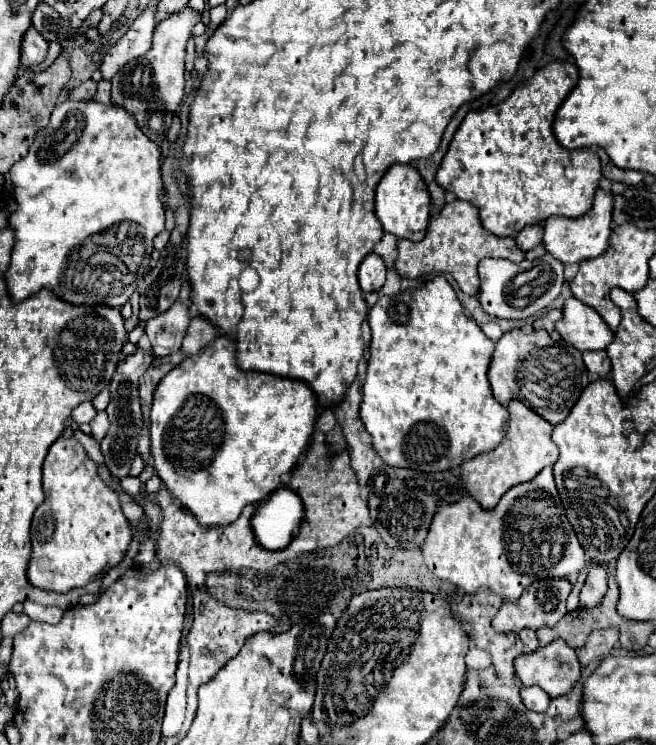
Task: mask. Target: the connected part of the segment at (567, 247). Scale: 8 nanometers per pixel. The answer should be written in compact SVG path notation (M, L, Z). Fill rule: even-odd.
M597 189L595 191L595 199L591 209L579 217L579 219L569 219L569 217L549 217L543 225L543 245L547 249L549 255L553 255L557 261L561 261L563 265L567 263L581 263L585 259L593 259L601 253L605 253L607 249L607 241L611 235L611 209L613 209L613 195Z

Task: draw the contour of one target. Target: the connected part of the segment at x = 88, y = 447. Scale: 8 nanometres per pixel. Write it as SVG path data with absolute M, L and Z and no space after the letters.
M75 431L75 439L85 447L85 451L87 451L87 455L97 463L97 465L101 465L103 463L103 455L101 455L101 449L99 449L99 443L93 439L93 437L89 437L89 435L85 435L85 433L81 433L81 431Z

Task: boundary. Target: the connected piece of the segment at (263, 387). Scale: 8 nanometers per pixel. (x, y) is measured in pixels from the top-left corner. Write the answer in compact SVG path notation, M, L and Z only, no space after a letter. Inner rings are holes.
M219 335L219 337L213 339L211 345L203 347L197 355L187 357L173 371L169 371L159 381L159 385L157 385L155 393L153 393L151 423L149 423L153 469L155 469L155 475L165 483L169 493L181 501L181 505L197 519L197 523L201 527L205 527L205 529L209 529L209 527L223 527L223 525L233 523L239 517L239 513L241 513L241 509L245 505L259 503L259 501L267 499L275 489L281 487L281 477L295 467L299 455L307 447L309 437L311 437L313 427L315 427L315 419L317 419L317 399L315 399L313 391L303 381L283 379L283 377L275 377L275 375L267 375L267 373L245 373L245 371L241 371L237 367L237 363L235 363L235 343L233 343L233 339Z

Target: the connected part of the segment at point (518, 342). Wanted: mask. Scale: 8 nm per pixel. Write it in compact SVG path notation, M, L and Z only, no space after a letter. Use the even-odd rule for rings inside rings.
M513 329L495 343L489 363L489 383L493 397L503 407L511 399L517 399L551 425L557 425L569 415L583 389L589 385L589 373L583 365L581 353L573 347L569 353L559 343L551 341L547 331L523 333L521 329Z

